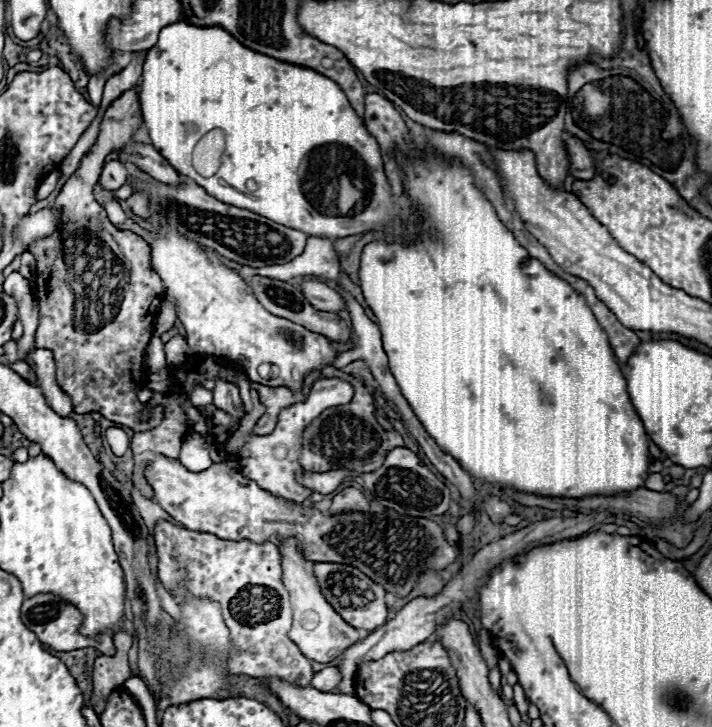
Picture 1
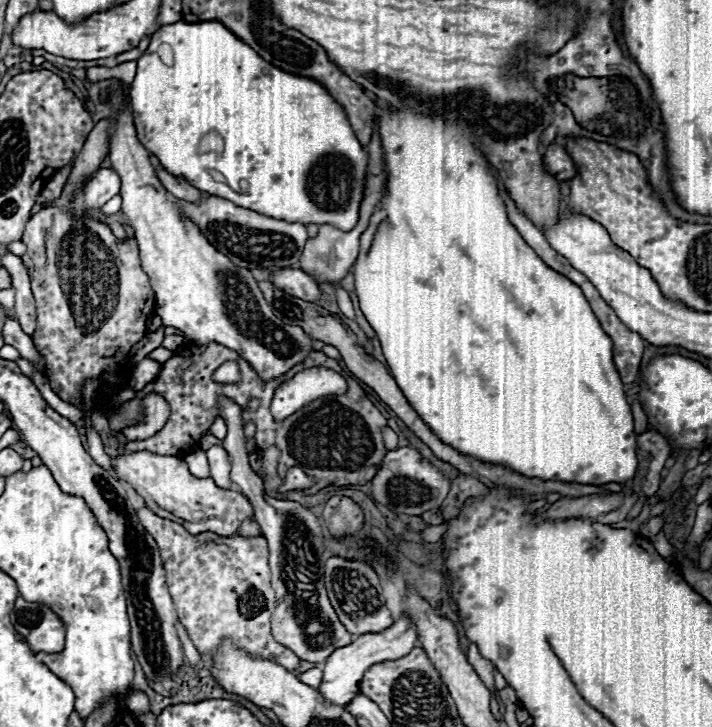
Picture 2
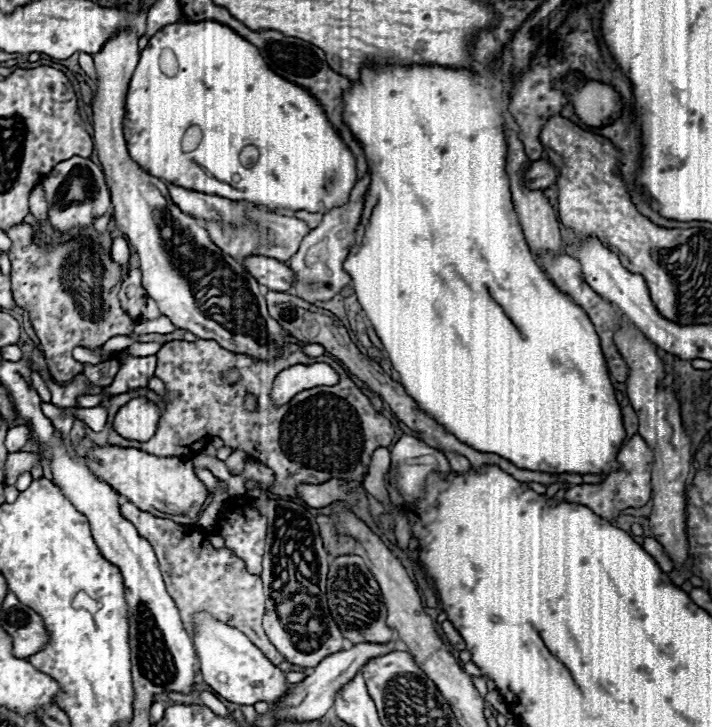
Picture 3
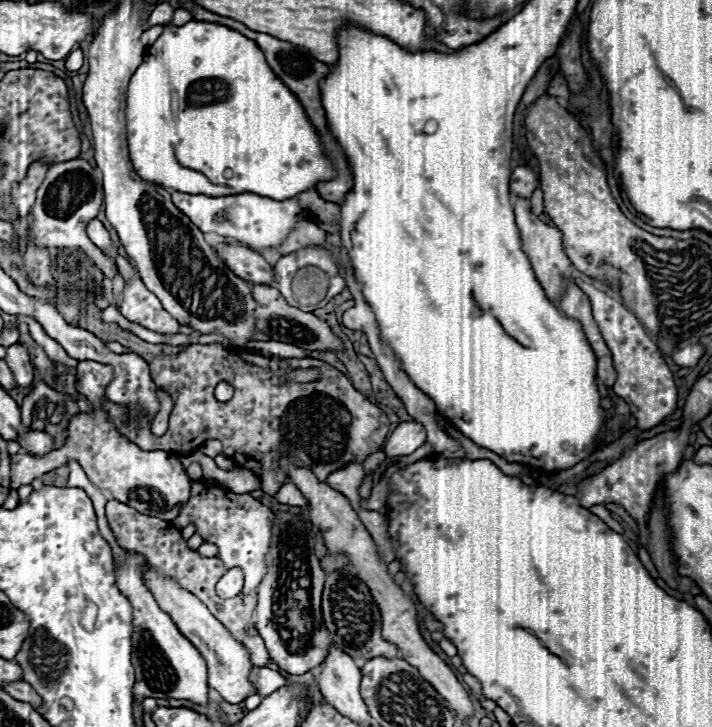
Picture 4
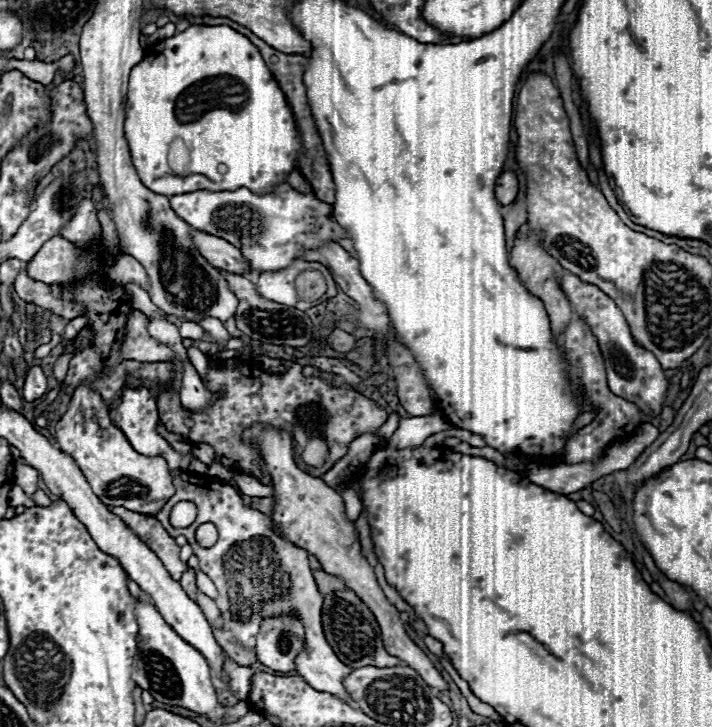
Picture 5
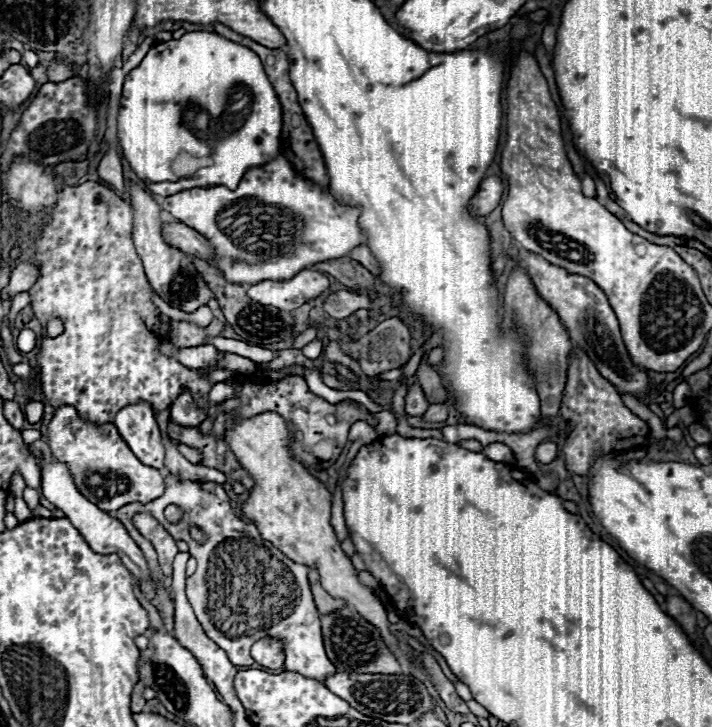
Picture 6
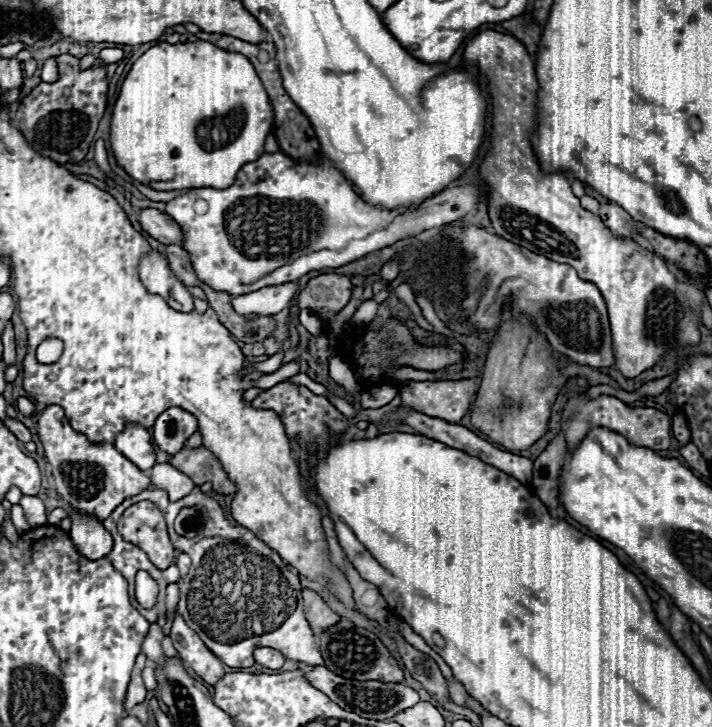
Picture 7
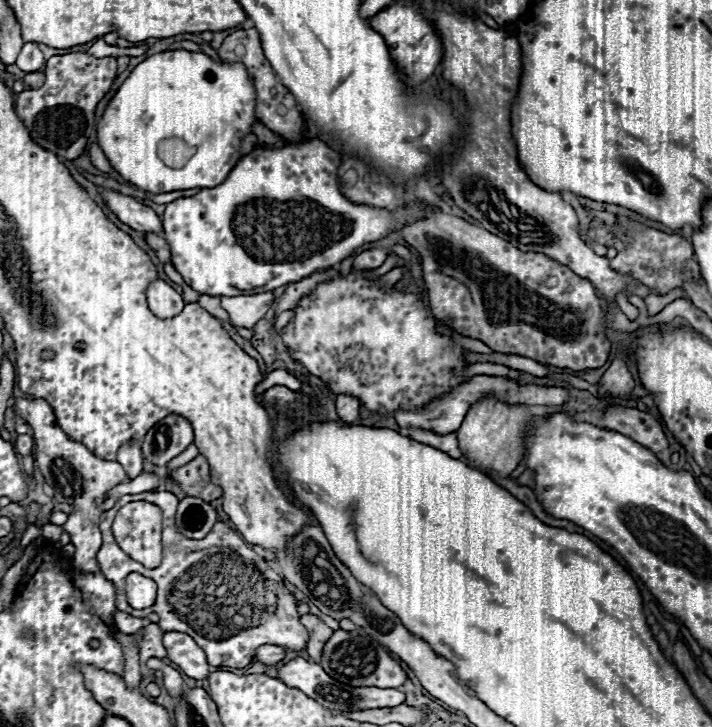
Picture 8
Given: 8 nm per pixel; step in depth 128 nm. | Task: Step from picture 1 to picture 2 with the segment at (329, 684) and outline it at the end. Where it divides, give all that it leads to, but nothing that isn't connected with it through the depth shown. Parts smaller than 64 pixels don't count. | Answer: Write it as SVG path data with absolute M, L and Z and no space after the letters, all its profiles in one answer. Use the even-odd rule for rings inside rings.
M312 668L300 674L300 680L304 680L304 684L312 684L314 688L318 688L322 684L322 670L320 668Z

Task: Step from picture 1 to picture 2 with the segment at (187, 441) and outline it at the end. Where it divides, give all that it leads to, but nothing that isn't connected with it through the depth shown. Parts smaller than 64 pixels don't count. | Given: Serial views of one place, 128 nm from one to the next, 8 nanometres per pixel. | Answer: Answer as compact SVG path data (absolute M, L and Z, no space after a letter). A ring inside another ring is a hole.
M200 448L192 450L184 460L186 460L186 464L190 466L190 472L192 472L194 476L198 476L198 478L208 478L208 476L210 476L208 460L206 460L206 452L204 452L204 450L200 450Z

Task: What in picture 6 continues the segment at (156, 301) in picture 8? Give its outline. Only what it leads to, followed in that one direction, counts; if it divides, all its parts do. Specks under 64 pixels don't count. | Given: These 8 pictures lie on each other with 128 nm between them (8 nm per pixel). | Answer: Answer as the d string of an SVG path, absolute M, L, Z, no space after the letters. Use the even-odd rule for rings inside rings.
M130 182L128 188L130 188L130 204L134 208L134 230L132 230L132 238L134 238L136 250L138 250L140 258L142 258L144 272L146 272L146 278L148 278L150 286L172 308L178 308L178 310L184 310L184 312L194 312L200 306L206 306L216 296L208 288L206 280L196 272L196 266L194 266L192 258L186 252L170 246L164 240L162 228L164 228L166 220L162 218L162 206L142 186L138 186L136 182Z

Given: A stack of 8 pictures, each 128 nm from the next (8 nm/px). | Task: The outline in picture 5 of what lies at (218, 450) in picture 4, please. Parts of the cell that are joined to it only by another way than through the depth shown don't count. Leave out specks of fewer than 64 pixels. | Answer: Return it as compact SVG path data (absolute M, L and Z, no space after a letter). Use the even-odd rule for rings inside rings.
M200 443L198 445L194 445L192 451L198 460L207 465L210 465L214 460L214 450L208 444Z

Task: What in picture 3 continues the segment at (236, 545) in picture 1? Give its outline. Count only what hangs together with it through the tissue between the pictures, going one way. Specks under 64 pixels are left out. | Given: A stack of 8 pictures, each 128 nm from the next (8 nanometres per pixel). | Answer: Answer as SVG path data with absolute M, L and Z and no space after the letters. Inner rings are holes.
M130 502L122 504L120 512L126 520L130 520L138 528L140 536L150 540L156 552L156 558L160 562L160 570L162 570L168 594L174 598L184 622L184 630L188 634L194 634L194 616L198 612L206 612L212 618L244 632L252 640L252 644L256 644L264 652L264 656L272 660L272 664L280 664L286 660L274 648L274 644L268 640L262 628L264 602L266 602L262 578L258 574L250 574L242 558L238 558L226 546L220 550L214 548L208 540L208 534L204 534L196 526L182 526L172 520L156 518L136 508Z

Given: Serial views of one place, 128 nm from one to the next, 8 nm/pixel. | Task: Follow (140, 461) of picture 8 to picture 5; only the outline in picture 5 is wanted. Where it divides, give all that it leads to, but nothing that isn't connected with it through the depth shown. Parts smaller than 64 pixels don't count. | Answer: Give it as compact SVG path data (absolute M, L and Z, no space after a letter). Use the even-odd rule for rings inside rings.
M128 376L128 378L126 378L126 384L120 388L118 398L116 398L116 402L112 404L110 418L112 418L112 422L126 434L128 442L134 446L136 452L146 454L146 456L164 456L170 470L188 470L190 462L196 460L196 456L194 456L192 452L190 452L190 454L180 454L180 452L176 452L160 434L156 434L156 430L154 430L156 424L158 424L156 400L154 400L154 394L142 384L140 378L134 378L134 376Z

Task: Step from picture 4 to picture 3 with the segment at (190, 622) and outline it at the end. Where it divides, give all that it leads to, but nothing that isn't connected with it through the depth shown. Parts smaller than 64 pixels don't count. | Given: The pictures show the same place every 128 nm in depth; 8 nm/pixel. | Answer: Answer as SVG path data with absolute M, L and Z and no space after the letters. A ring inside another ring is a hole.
M196 614L194 646L204 682L212 686L216 694L230 702L246 706L254 706L256 702L268 702L270 706L274 706L292 688L292 684L286 682L286 672L272 664L240 630L228 624L220 624L218 620L212 620L208 614Z

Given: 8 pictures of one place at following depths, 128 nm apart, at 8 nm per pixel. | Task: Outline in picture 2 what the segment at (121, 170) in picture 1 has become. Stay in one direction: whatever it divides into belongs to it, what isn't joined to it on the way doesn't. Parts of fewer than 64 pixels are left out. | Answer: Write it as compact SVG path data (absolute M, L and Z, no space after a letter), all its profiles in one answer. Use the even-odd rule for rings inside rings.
M100 168L84 184L84 190L74 198L74 210L92 212L94 208L102 208L118 192L120 192L120 176L116 174L116 170Z

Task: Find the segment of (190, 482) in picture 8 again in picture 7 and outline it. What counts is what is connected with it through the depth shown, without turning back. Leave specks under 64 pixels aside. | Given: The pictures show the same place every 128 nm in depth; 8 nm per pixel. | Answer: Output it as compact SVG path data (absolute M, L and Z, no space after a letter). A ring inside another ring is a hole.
M184 446L178 454L174 454L170 458L170 462L178 470L188 474L196 486L212 482L212 492L218 492L218 494L236 492L236 484L228 478L228 472L222 468L220 460L204 446L200 446L200 448Z

